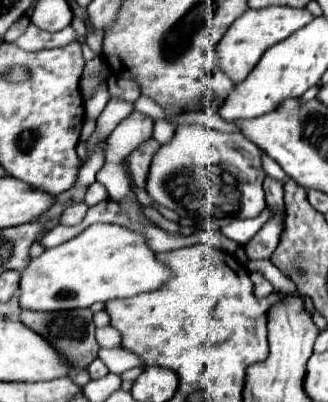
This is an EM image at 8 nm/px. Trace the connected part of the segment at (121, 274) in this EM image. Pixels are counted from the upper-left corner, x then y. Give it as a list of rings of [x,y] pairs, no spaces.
[[[96,223],[84,229],[80,235],[72,237],[70,241],[54,249],[46,249],[40,257],[28,263],[28,267],[22,271],[20,277],[20,307],[34,309],[34,311],[64,311],[64,309],[90,307],[94,303],[106,303],[110,299],[134,297],[140,293],[160,289],[170,279],[172,279],[172,271],[156,259],[156,253],[150,251],[146,237],[142,233],[130,231],[120,225]]]

